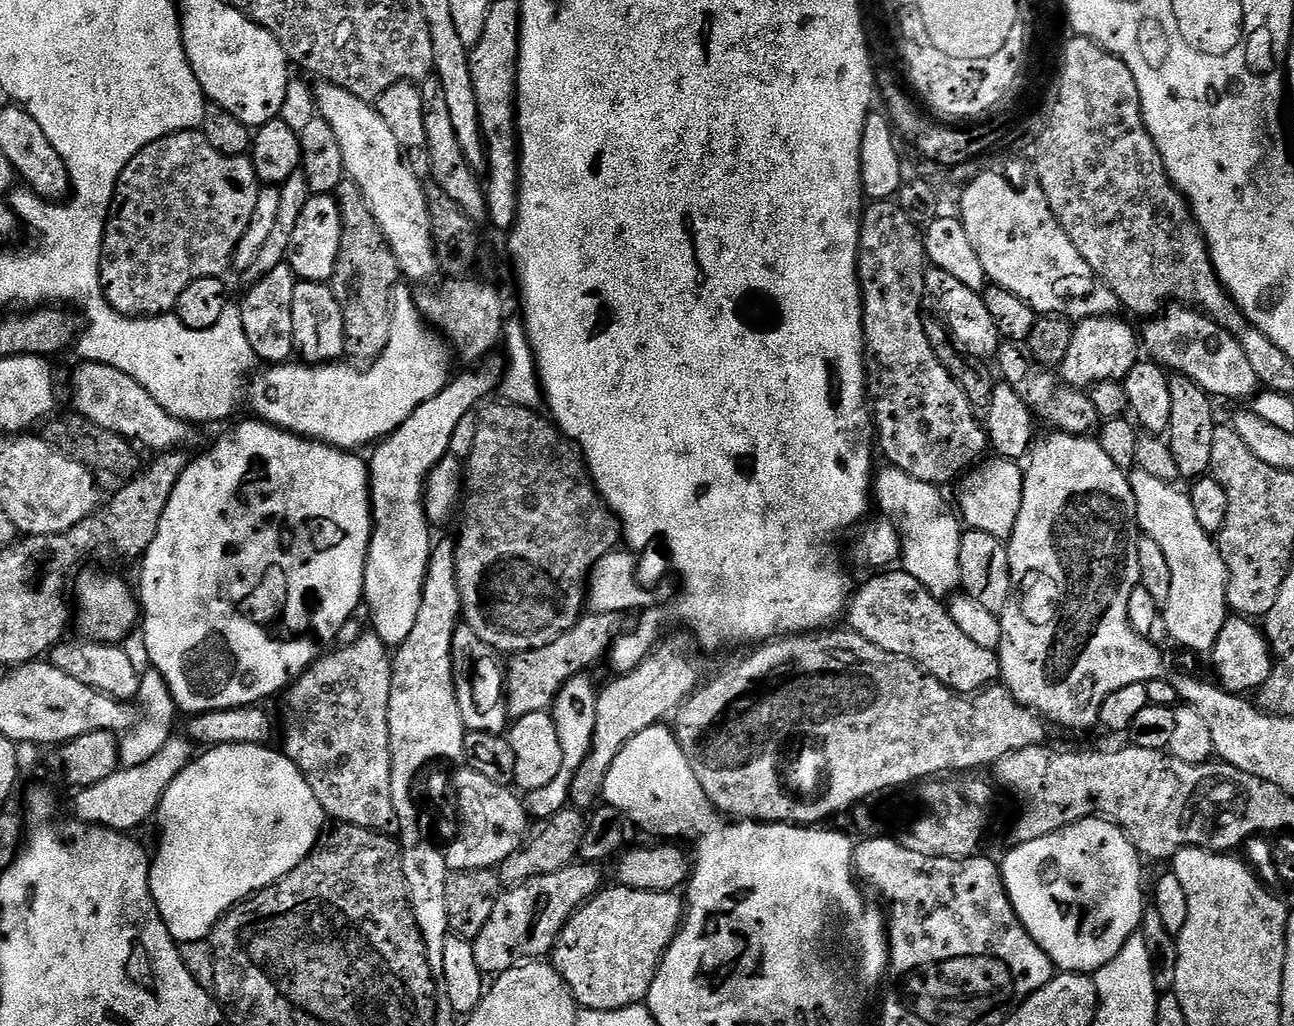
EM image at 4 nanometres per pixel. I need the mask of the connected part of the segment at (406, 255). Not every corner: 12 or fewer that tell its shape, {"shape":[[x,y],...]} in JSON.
{"shape":[[320,82],[315,111],[340,139],[405,277],[438,244],[405,149],[369,101]]}

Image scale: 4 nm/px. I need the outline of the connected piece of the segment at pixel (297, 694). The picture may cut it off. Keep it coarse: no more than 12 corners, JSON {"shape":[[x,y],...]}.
{"shape":[[368,630],[283,697],[325,817],[385,834],[392,656]]}

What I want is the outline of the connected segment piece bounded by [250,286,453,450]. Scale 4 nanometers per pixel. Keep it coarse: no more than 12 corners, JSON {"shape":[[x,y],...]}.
{"shape":[[394,293],[369,368],[285,362],[250,380],[265,424],[360,450],[443,390],[445,337]]}

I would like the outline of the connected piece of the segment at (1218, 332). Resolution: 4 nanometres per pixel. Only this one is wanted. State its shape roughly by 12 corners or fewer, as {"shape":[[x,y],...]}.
{"shape":[[1172,302],[1142,328],[1147,355],[1213,398],[1261,383],[1207,312]]}

